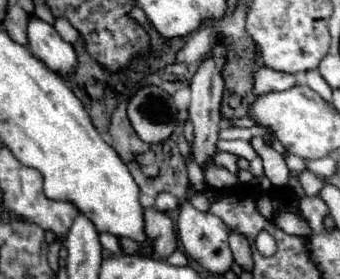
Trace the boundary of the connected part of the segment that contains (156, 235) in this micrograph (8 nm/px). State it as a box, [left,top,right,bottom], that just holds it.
[145,209,177,257]

